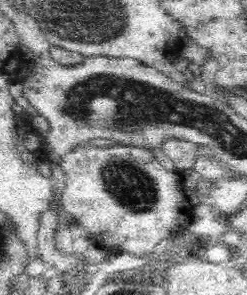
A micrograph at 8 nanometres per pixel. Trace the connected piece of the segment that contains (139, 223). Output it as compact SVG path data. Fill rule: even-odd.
M111 144L107 147L73 146L60 157L60 168L65 185L60 196L63 210L93 237L92 242L101 245L109 253L129 252L138 257L149 256L155 246L169 236L175 236L188 226L192 205L183 195L183 182L178 173L168 172L150 149Z

